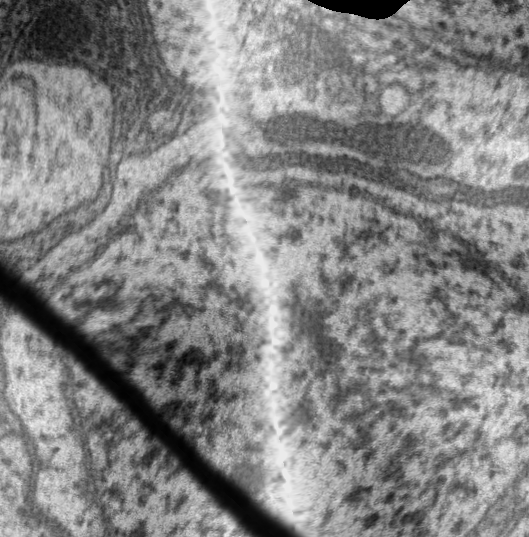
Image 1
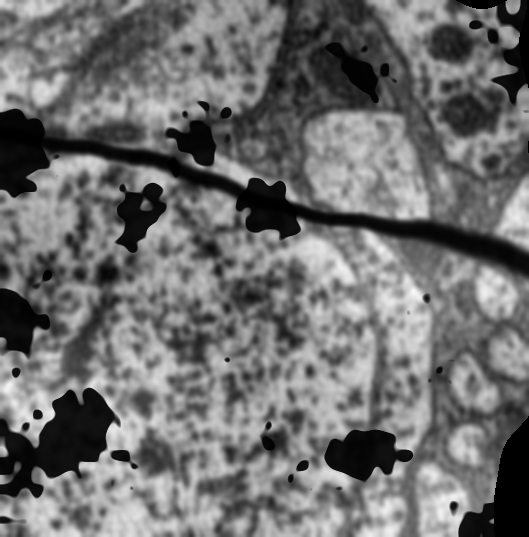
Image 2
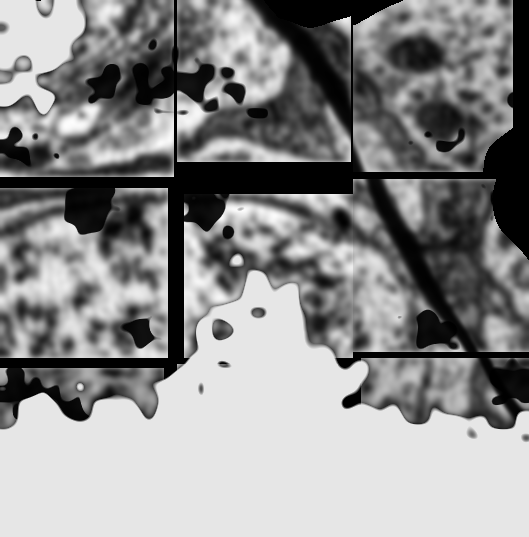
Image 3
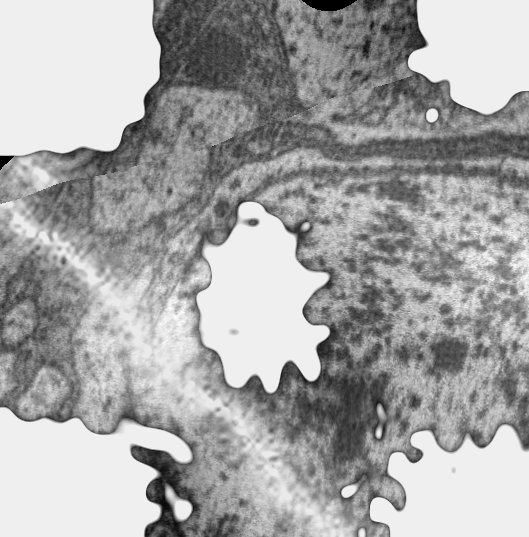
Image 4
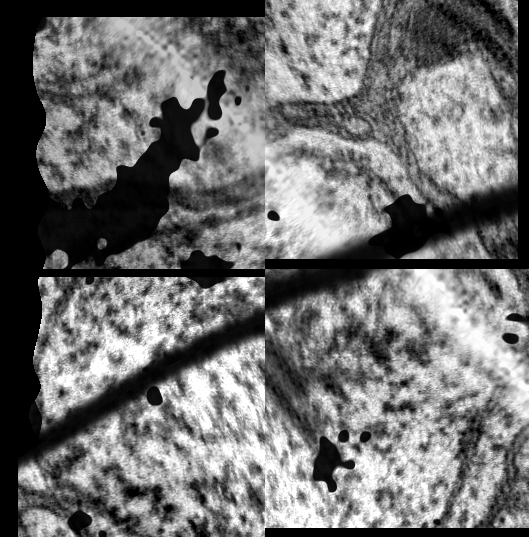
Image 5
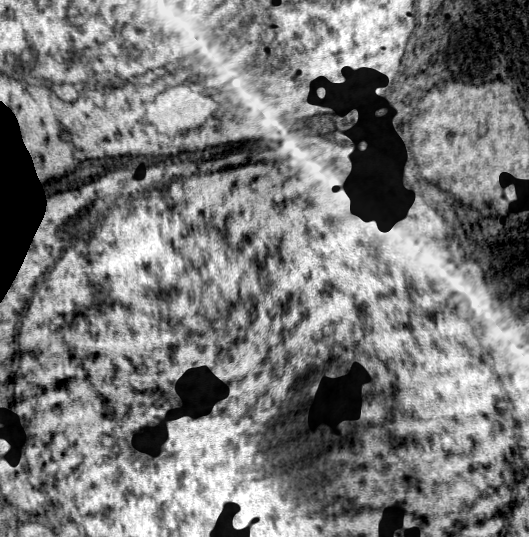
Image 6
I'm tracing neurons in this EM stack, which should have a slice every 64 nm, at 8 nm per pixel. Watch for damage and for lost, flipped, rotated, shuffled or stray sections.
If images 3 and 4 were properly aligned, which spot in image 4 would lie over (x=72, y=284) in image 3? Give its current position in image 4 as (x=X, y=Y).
(x=468, y=232)

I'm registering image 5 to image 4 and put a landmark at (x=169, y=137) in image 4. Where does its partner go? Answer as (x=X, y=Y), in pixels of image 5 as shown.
(x=484, y=115)

